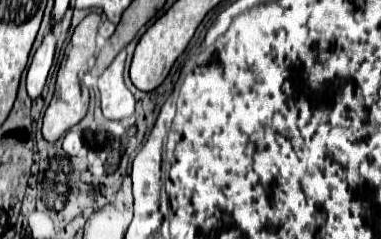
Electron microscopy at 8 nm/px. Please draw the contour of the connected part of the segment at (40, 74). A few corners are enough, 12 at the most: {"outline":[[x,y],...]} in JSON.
{"outline":[[50,28],[28,68],[26,86],[32,100],[46,84],[56,34]]}

